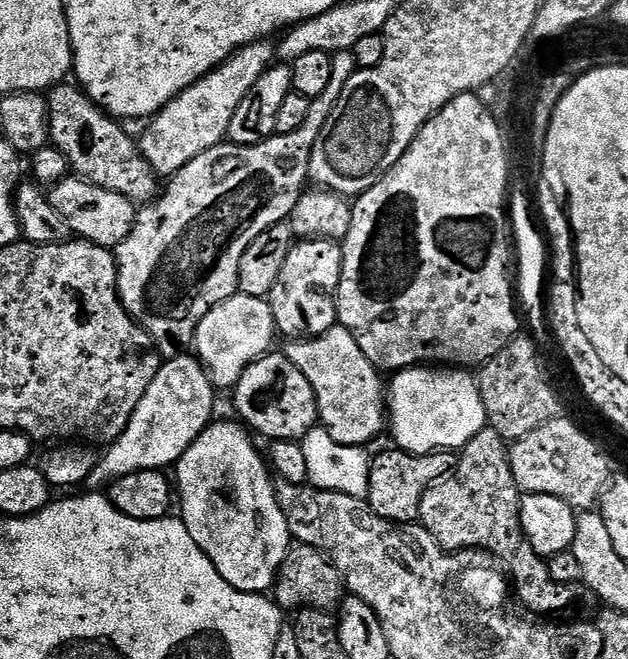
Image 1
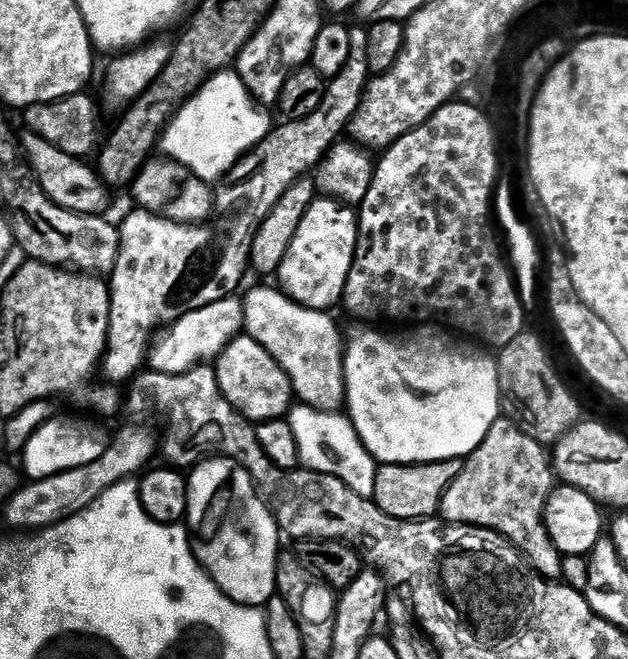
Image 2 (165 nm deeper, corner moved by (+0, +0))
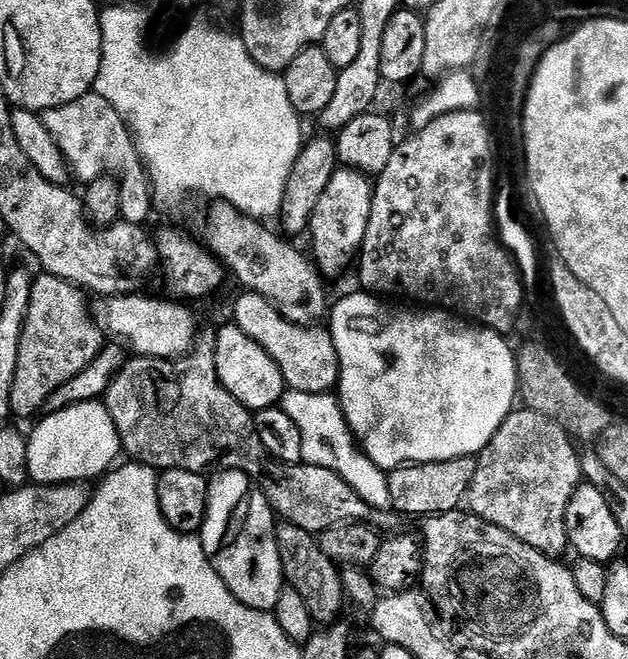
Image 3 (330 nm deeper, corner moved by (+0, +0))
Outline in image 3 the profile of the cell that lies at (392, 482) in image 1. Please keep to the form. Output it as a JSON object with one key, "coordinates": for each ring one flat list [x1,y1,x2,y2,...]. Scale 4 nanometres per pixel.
{"coordinates":[[459,456,453,460,430,462,429,464,405,464,387,473,390,486,390,502,395,511,404,516,441,516,455,512,465,503,476,473,476,456]]}

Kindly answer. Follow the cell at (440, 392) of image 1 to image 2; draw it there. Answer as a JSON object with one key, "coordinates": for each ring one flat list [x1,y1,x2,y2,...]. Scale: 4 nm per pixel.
{"coordinates":[[360,326,360,329,346,340,346,371,344,374,344,387,346,389,346,412,352,425,356,428,360,440,366,446,368,453,380,464,433,464,439,460,459,460,467,458,490,434,490,426,501,419,502,401,500,398,500,369,497,361,487,356,489,353,475,352,472,348,463,348,459,339,440,332,412,332,416,330,404,330,401,336,387,336,384,332,375,332,375,327]]}

